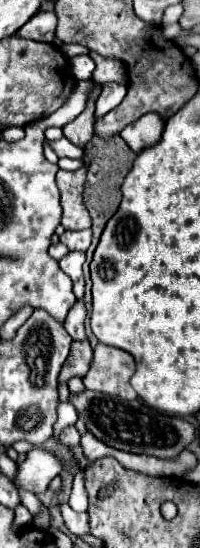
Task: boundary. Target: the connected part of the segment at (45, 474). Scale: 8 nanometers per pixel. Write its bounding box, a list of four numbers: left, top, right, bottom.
[17,448,65,494]

